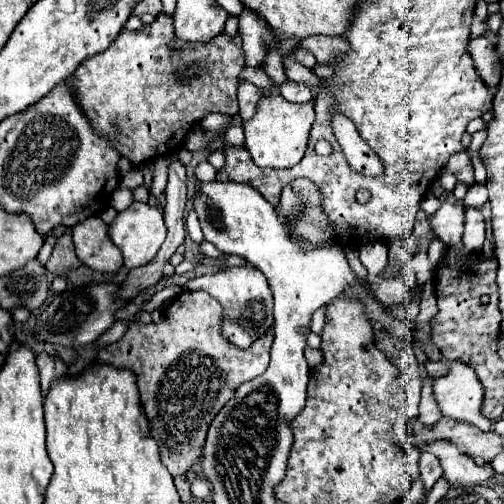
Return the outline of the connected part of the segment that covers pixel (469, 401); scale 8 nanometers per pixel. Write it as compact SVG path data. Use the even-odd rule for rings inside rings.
M453 360L445 376L433 380L433 396L443 416L467 422L479 430L491 430L491 420L483 416L483 384L469 364Z

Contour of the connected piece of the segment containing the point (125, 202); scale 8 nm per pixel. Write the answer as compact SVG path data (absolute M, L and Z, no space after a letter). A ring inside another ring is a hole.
M119 186L119 188L111 194L111 206L113 206L117 212L125 210L131 202L133 202L133 194L131 194L131 190L125 188L125 186Z

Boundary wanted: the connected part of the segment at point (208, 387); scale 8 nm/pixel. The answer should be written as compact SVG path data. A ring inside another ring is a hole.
M183 290L169 302L157 324L131 322L121 342L105 346L97 356L99 362L135 372L151 434L161 448L163 464L173 476L185 474L201 456L211 420L233 398L235 390L243 382L263 374L267 368L273 328L255 340L251 348L241 350L223 336L221 326L223 308L213 296L203 290Z

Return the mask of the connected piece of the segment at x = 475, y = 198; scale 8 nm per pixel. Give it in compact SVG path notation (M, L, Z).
M473 184L467 192L467 196L463 198L463 206L465 208L479 208L487 202L487 188L481 184Z

